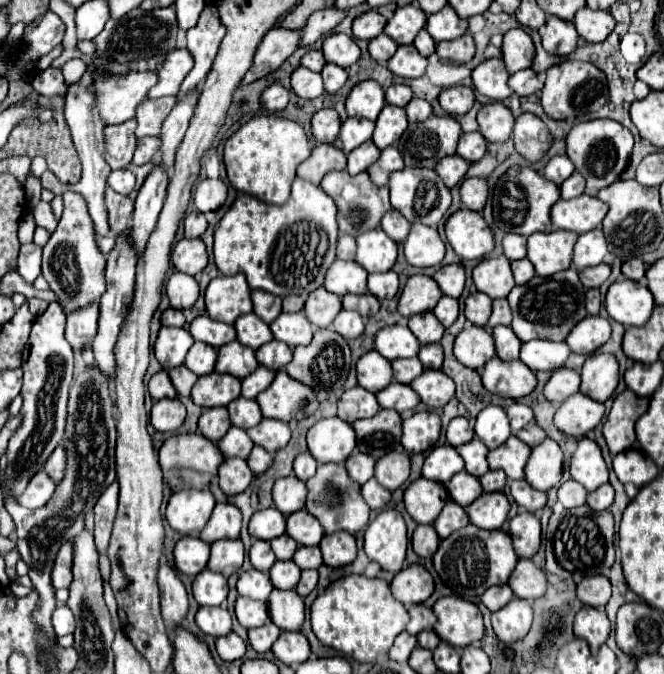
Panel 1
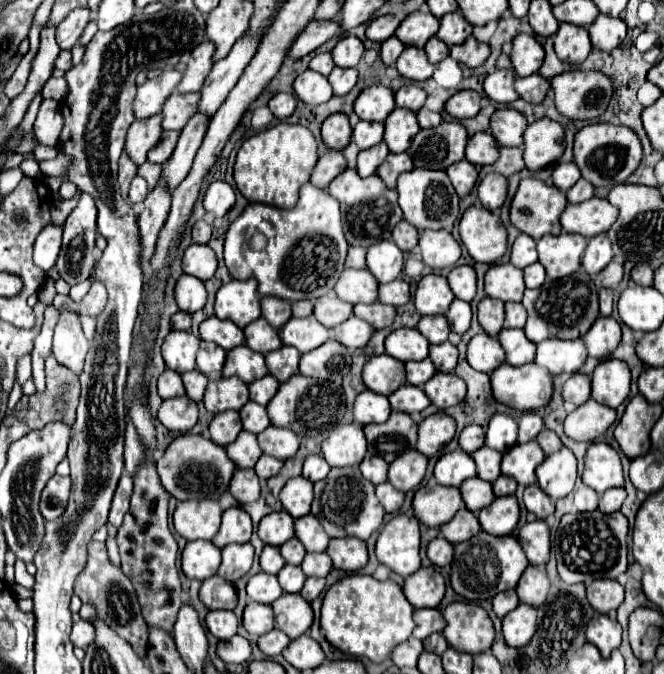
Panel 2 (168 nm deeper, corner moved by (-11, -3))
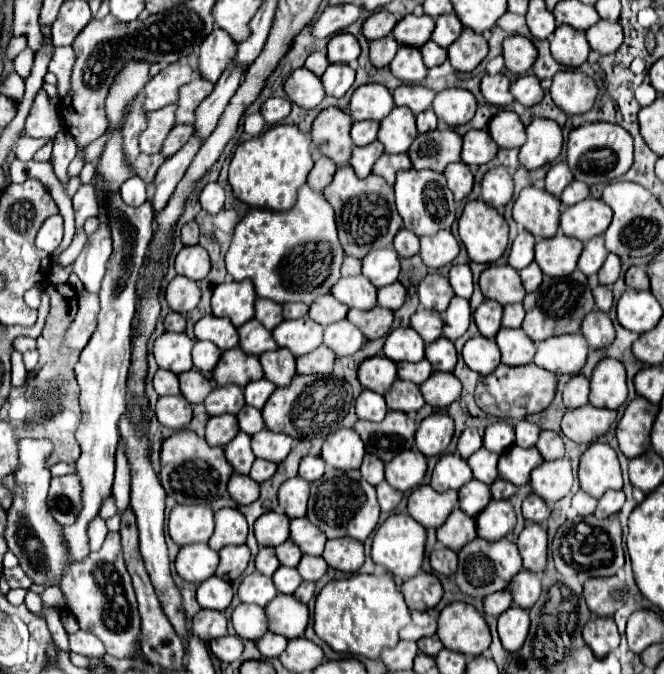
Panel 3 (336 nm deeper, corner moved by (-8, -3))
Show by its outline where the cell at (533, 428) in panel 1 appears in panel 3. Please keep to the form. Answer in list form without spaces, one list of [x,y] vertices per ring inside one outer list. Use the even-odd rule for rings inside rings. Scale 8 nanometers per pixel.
[[[542,430],[540,432],[540,438],[536,442],[536,448],[540,450],[540,454],[542,454],[544,460],[556,460],[556,458],[562,458],[564,456],[564,442],[552,430]]]

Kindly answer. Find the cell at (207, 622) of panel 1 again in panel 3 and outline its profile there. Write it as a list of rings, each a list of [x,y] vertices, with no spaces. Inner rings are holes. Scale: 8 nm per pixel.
[[[200,610],[194,616],[192,632],[196,636],[200,636],[204,642],[208,642],[208,640],[226,636],[226,624],[228,624],[228,620],[226,620],[224,612],[218,612],[218,610]]]

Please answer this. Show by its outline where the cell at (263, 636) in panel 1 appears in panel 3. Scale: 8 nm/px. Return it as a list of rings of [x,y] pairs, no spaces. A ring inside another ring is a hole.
[[[268,632],[264,634],[258,642],[256,642],[258,650],[266,656],[266,658],[274,658],[274,656],[280,656],[284,650],[286,650],[286,638],[280,636],[280,634],[274,634],[274,632]]]

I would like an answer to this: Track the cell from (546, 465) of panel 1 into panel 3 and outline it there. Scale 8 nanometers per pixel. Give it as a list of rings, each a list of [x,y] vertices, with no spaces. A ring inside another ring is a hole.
[[[558,458],[558,460],[542,462],[538,468],[534,468],[530,476],[530,486],[548,504],[554,504],[570,492],[572,480],[574,476],[572,476],[570,460]]]

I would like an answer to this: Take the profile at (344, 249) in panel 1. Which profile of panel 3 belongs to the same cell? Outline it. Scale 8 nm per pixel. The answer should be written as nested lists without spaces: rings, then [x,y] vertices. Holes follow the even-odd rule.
[[[344,256],[344,264],[342,264],[342,276],[356,276],[360,274],[360,260],[354,256]]]

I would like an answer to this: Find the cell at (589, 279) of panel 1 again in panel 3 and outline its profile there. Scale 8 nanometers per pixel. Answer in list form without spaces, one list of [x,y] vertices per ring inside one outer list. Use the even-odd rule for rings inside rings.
[[[610,254],[598,272],[598,280],[604,286],[612,286],[618,280],[618,276],[620,276],[620,258]]]

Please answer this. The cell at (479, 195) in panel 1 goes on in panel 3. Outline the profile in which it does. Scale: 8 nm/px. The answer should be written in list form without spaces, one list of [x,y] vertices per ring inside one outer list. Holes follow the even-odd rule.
[[[498,166],[486,172],[482,180],[482,202],[486,202],[492,208],[502,208],[512,198],[512,176],[508,168]]]

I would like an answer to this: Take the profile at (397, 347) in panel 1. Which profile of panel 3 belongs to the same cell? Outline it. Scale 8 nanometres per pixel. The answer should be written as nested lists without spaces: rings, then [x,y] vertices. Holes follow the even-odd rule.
[[[396,328],[386,336],[384,354],[394,362],[420,362],[424,346],[424,340],[412,328]]]

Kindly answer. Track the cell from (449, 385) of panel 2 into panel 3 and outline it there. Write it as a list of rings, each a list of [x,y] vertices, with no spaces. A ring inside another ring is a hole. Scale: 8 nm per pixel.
[[[432,372],[432,376],[420,384],[424,400],[434,408],[446,408],[460,398],[460,380],[450,372]]]

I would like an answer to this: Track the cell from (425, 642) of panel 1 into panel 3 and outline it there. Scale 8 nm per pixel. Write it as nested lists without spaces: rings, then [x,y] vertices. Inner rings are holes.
[[[428,636],[428,638],[418,640],[418,648],[420,648],[420,652],[424,652],[428,656],[436,656],[442,650],[442,642],[438,640],[438,636]]]

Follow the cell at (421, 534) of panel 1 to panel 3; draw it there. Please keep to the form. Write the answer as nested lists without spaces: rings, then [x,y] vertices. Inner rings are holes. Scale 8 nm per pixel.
[[[436,544],[436,548],[430,554],[430,564],[434,568],[434,572],[444,574],[444,576],[452,576],[456,572],[456,564],[458,564],[458,556],[456,552],[452,552],[450,548]]]

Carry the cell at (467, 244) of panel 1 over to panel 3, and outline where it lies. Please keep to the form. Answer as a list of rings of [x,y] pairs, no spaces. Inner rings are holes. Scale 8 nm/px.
[[[482,200],[466,204],[458,220],[458,234],[472,262],[494,264],[508,246],[508,224],[504,216]]]

